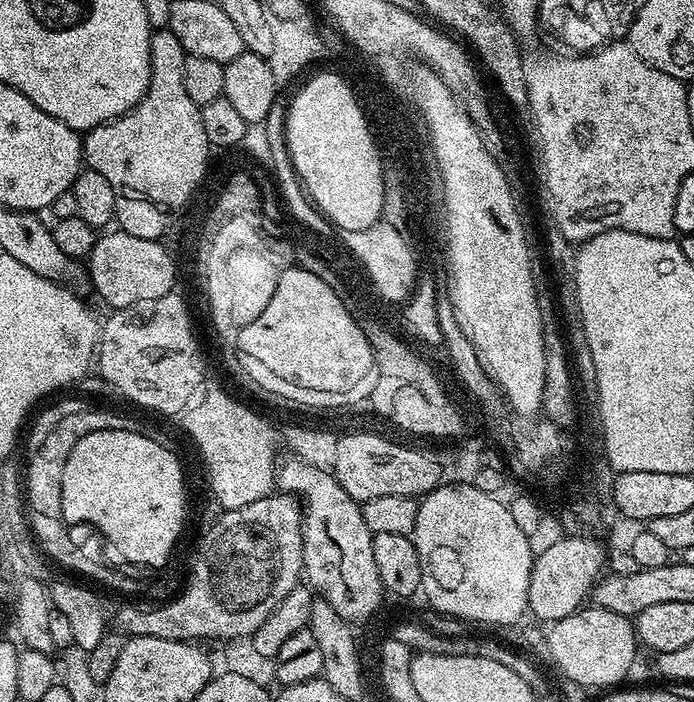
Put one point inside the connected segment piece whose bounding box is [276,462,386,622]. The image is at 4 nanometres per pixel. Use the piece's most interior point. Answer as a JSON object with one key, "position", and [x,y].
{"position":[333,525]}

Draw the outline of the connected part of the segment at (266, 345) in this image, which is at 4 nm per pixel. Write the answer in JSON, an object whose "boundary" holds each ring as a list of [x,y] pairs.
{"boundary":[[[288,266],[288,276],[280,280],[280,292],[276,292],[276,300],[268,304],[268,312],[264,312],[264,316],[260,316],[260,320],[256,320],[252,328],[244,328],[244,336],[240,336],[244,351],[239,355],[252,352],[252,356],[264,360],[267,368],[276,368],[280,377],[288,376],[288,380],[312,384],[312,388],[328,388],[337,394],[358,383],[360,376],[365,376],[368,372],[371,342],[360,327],[360,321],[348,311],[347,305],[325,280],[310,274],[310,270],[303,266]]]}

